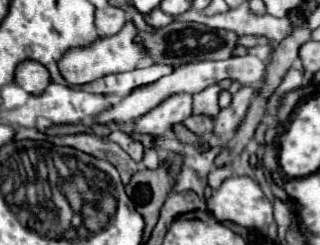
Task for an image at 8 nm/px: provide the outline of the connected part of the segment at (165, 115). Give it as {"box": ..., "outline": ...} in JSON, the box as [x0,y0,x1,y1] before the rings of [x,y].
{"box":[134,95,192,137],"outline":[[[170,95],[154,111],[134,121],[134,131],[150,137],[162,137],[176,123],[182,123],[192,113],[192,95]]]}

